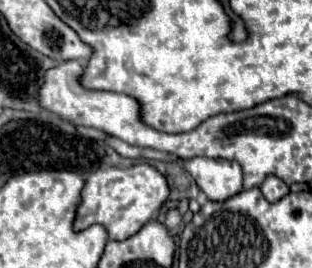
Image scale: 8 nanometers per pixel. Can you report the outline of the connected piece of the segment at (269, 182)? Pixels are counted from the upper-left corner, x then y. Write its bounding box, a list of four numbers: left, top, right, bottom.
[261,177,289,201]

